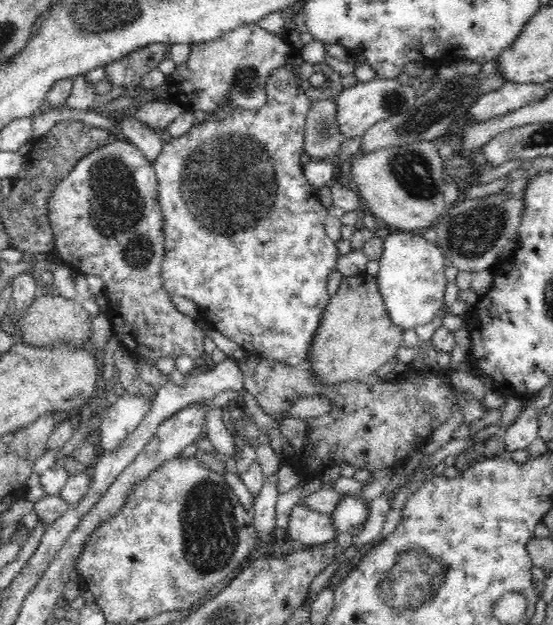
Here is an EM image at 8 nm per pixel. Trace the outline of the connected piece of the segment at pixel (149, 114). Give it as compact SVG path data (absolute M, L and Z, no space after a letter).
M151 101L138 107L134 117L149 128L165 130L184 111L185 107L174 101Z

